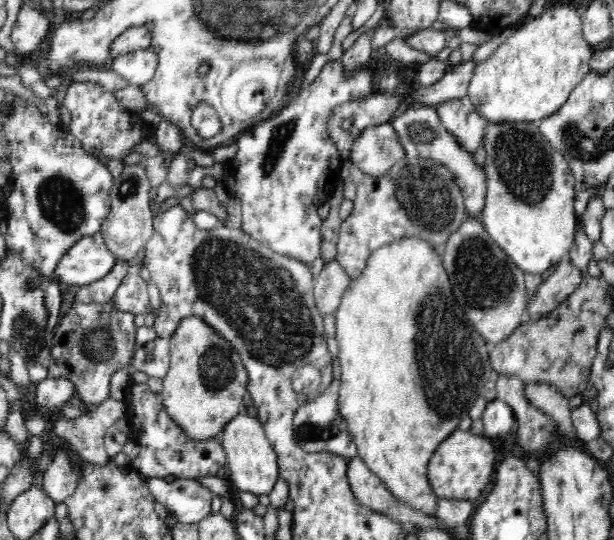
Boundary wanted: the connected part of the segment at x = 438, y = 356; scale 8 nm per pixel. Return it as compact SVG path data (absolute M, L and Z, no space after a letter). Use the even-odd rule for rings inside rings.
M420 236L400 237L381 245L378 249L373 249L365 258L365 268L349 281L348 288L344 290L344 296L341 297L335 312L335 338L338 342L338 358L340 367L342 367L341 386L337 398L338 412L348 425L352 441L356 444L356 449L359 450L358 457L368 465L368 468L376 476L380 477L380 480L394 493L396 500L415 506L416 509L426 514L426 517L435 518L438 499L425 476L429 458L436 452L437 446L450 433L457 430L460 422L469 415L469 409L472 408L474 402L480 396L485 395L485 385L491 379L496 379L488 350L486 350L486 342L482 340L480 333L472 328L472 324L468 324L466 316L458 314L458 312L462 312L462 310L460 310L458 302L454 300L452 290L450 290L450 282L448 282L448 276L444 270L442 254L436 250L435 245L432 245L430 240Z

